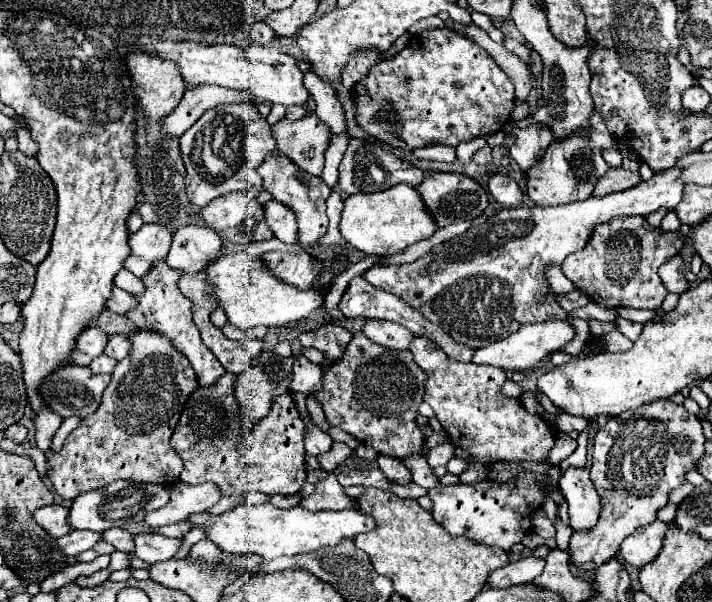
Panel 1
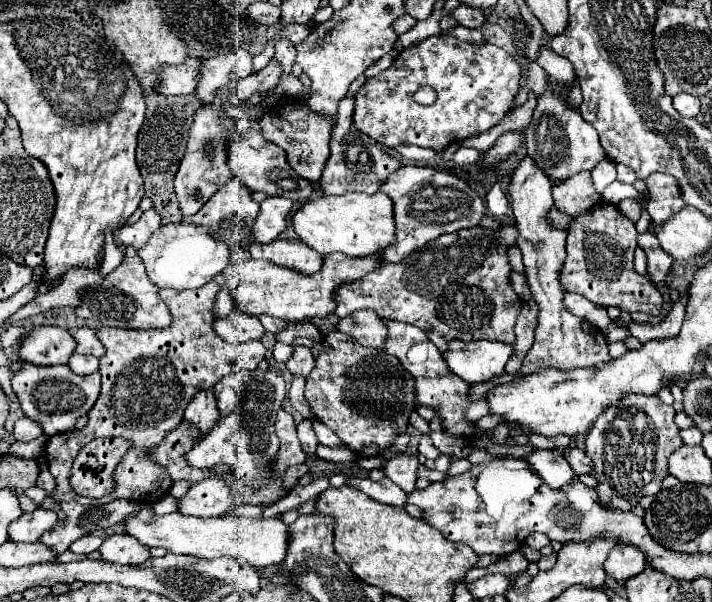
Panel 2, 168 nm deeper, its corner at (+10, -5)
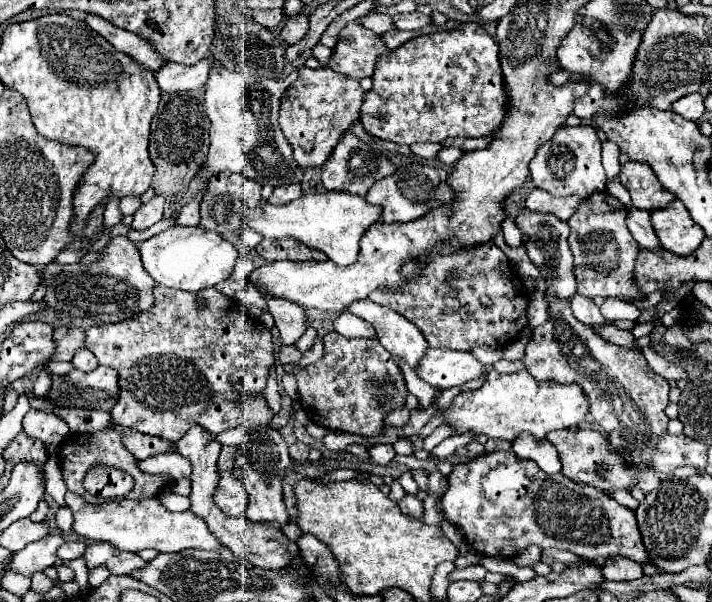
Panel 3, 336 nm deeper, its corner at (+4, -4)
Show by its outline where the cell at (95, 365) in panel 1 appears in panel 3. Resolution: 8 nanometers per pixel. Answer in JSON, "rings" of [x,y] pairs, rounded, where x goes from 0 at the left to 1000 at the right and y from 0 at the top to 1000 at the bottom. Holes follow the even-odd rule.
{"rings":[[[114,580],[111,586],[105,586],[105,593],[100,596],[100,603],[103,603],[103,610],[105,613],[111,613],[111,616],[131,616],[131,613],[136,613],[136,593],[125,583],[125,580]]]}

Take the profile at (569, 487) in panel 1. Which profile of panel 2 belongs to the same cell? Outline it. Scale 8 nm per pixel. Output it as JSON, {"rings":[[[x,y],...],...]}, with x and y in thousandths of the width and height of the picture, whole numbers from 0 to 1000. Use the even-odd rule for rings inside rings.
{"rings":[[[749,748],[737,757],[737,764],[774,811],[785,814],[805,797],[805,781],[785,748]]]}

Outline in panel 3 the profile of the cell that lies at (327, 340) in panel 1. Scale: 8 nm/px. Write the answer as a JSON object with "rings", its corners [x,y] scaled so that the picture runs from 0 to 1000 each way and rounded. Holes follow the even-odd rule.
{"rings":[[[375,500],[378,520],[386,527],[386,543],[397,573],[412,573],[428,553],[428,513],[409,507],[406,500]]]}

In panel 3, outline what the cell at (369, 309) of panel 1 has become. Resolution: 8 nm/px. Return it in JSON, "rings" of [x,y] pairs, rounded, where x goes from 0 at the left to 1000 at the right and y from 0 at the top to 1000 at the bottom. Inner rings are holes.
{"rings":[[[667,573],[667,576],[662,580],[662,586],[667,586],[676,600],[681,600],[681,606],[692,606],[695,600],[701,600],[701,596],[706,593],[704,580],[690,580],[690,576],[684,576],[684,573]]]}

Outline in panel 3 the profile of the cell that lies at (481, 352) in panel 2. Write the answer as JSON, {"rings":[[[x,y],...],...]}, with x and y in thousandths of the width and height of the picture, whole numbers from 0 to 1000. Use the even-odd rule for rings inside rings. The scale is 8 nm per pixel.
{"rings":[[[603,580],[600,593],[594,593],[586,623],[614,646],[625,643],[647,643],[656,633],[673,630],[681,616],[681,606],[667,596],[664,586],[642,583],[642,580]]]}

